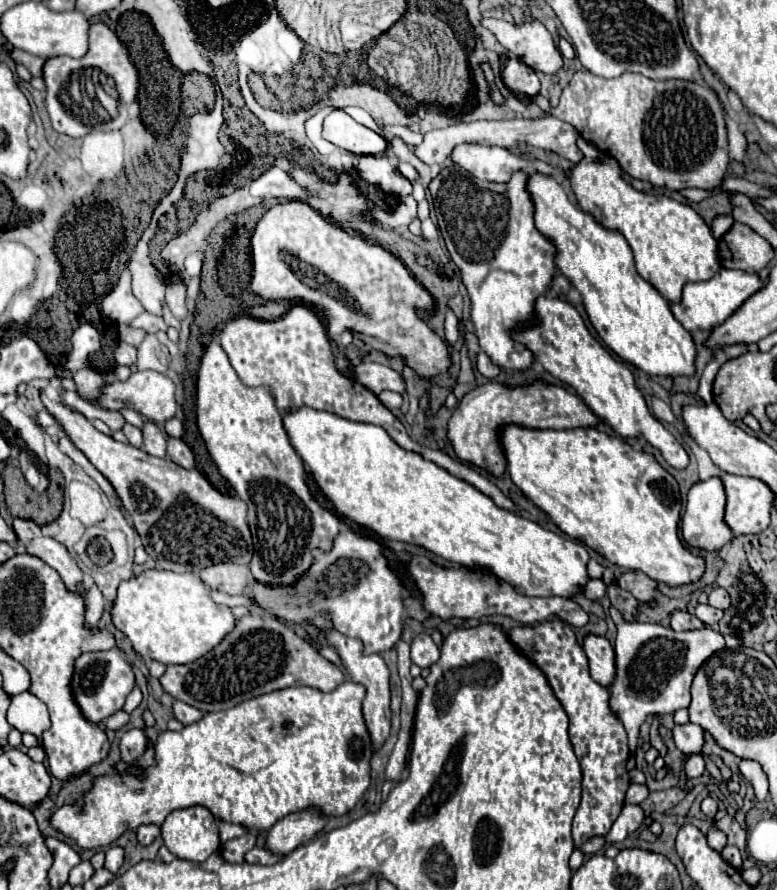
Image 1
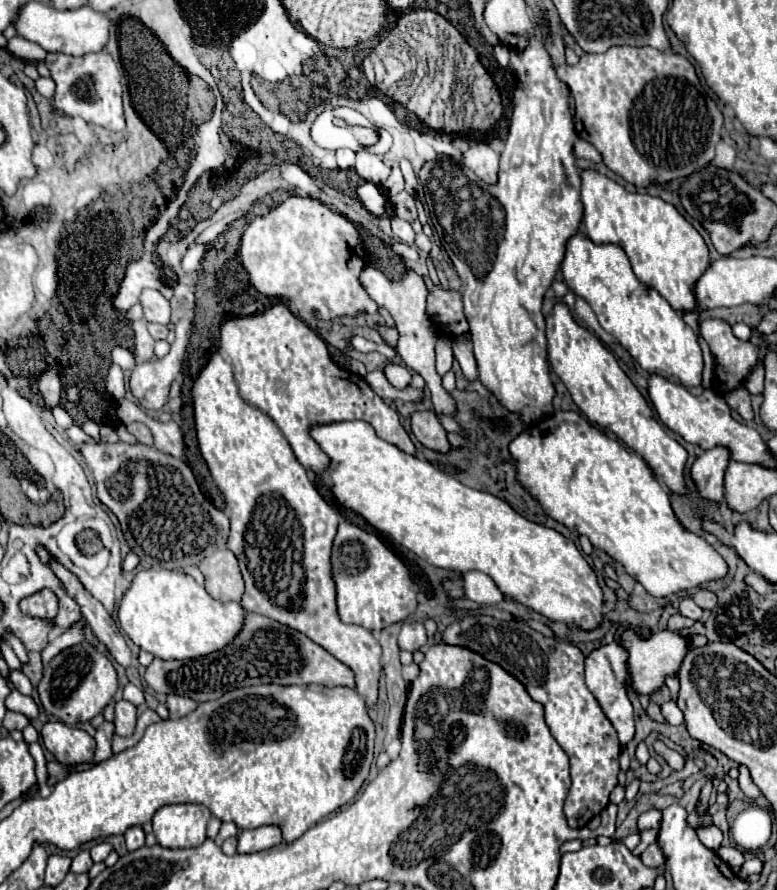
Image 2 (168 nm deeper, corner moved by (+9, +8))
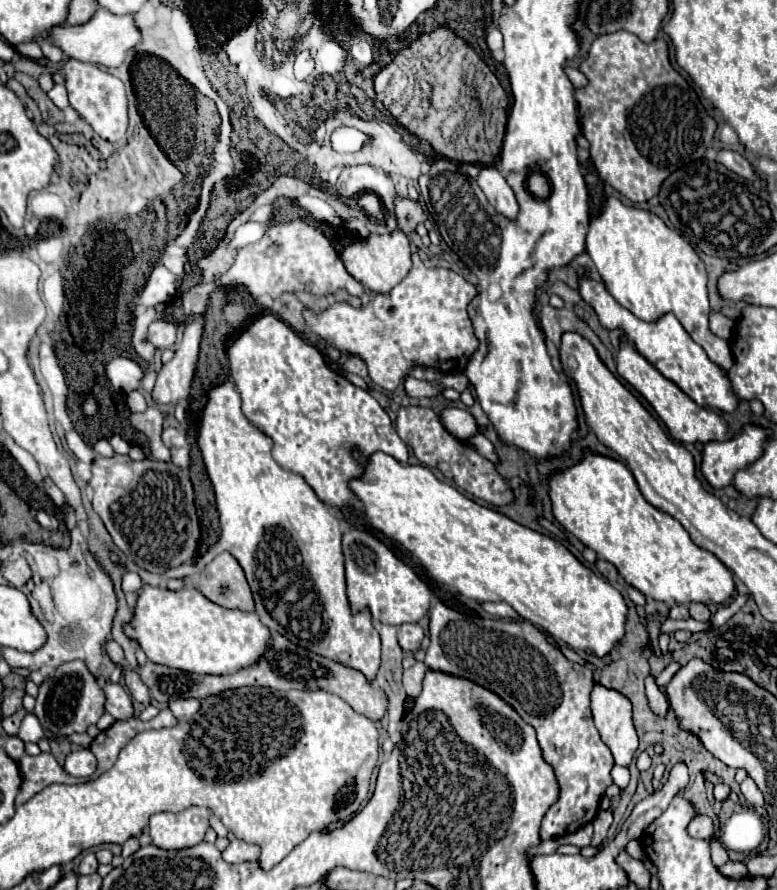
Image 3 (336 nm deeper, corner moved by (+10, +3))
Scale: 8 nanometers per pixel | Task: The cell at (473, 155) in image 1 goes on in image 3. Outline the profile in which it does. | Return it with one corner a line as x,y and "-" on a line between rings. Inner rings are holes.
494,165
482,167
476,183
484,191
484,195
488,197
488,201
496,207
496,211
500,211
502,215
506,215
508,219
516,217
518,203
516,203
514,191
510,189
510,185
506,183
506,179
502,177
502,173

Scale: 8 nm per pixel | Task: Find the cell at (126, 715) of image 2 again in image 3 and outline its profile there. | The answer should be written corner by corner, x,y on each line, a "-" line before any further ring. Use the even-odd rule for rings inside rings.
106,683
104,685
104,693
106,693
106,711
116,721
126,721
126,719
134,717
132,699
130,699
130,695
126,693
126,689
122,685

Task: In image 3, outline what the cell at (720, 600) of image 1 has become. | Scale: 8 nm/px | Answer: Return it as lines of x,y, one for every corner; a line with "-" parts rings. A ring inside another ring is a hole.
690,603
690,615
696,619
696,621
708,621
712,617
710,609
704,605
704,603

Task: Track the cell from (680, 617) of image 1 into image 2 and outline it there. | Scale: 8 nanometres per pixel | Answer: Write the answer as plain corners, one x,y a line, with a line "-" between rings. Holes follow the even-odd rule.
673,614
673,616
669,618
669,630
671,630
671,632
679,632
679,630
683,630
683,628
691,628
693,624
695,624
693,620
689,620
689,618
681,616
681,614

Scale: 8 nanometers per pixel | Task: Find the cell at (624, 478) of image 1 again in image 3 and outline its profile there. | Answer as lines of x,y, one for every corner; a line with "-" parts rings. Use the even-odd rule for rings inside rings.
588,449
578,463
574,463
564,471
552,473
548,485
550,485
548,495
552,501
552,513
556,521
574,537
578,537
586,547
594,549
598,553
598,559
614,563
618,573
624,577
624,581
636,587
640,593
656,601
662,601
666,605
680,605
680,603
688,605
692,601
710,605
710,603
726,603
732,597
734,579
728,567
710,551
698,547
690,539
688,531
680,525
680,521
676,521
672,515
648,503
640,493
634,475
620,459
612,459
608,455
600,455

